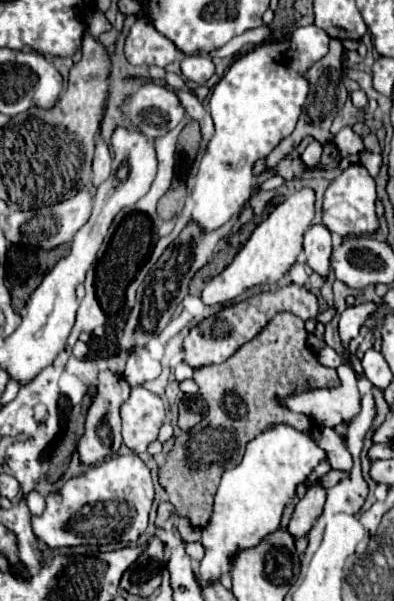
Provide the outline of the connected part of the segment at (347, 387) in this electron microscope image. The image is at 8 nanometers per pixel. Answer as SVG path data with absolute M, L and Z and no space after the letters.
M346 364L338 366L341 384L336 389L309 390L286 398L282 404L294 412L308 414L322 426L336 426L340 422L350 422L356 412L360 412L360 398L356 392L354 370Z

